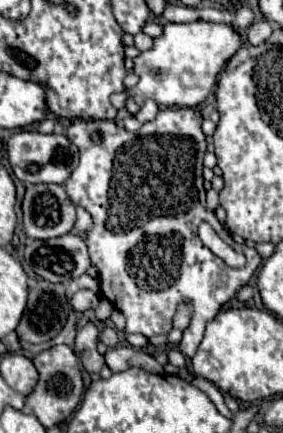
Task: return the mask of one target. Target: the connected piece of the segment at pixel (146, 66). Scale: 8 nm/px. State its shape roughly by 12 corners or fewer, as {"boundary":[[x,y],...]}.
{"boundary":[[169,22],[133,58],[139,106],[195,108],[243,40]]}

